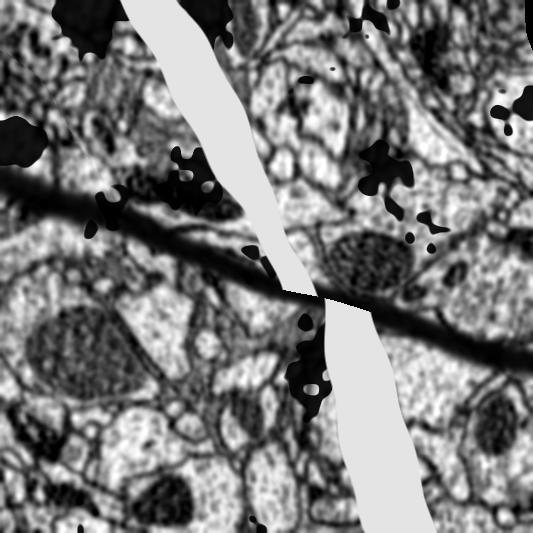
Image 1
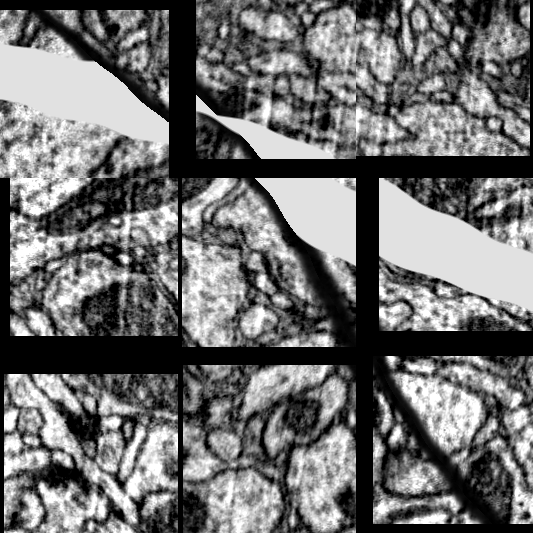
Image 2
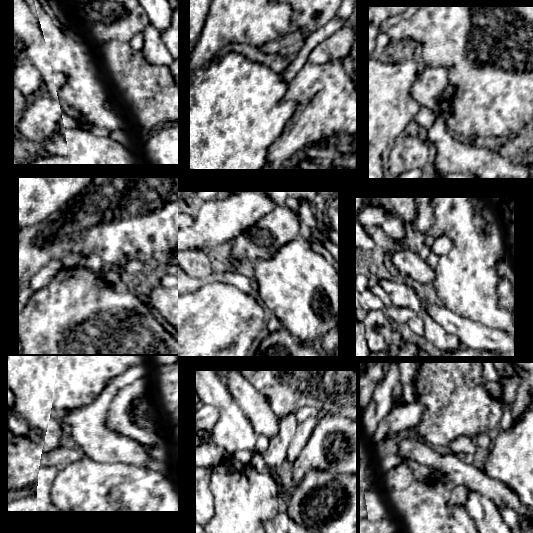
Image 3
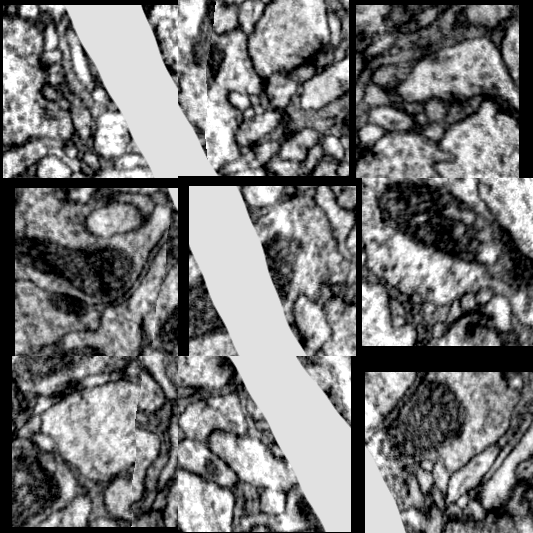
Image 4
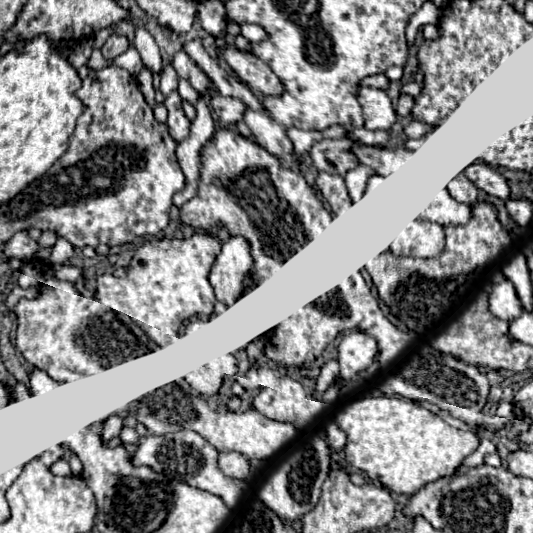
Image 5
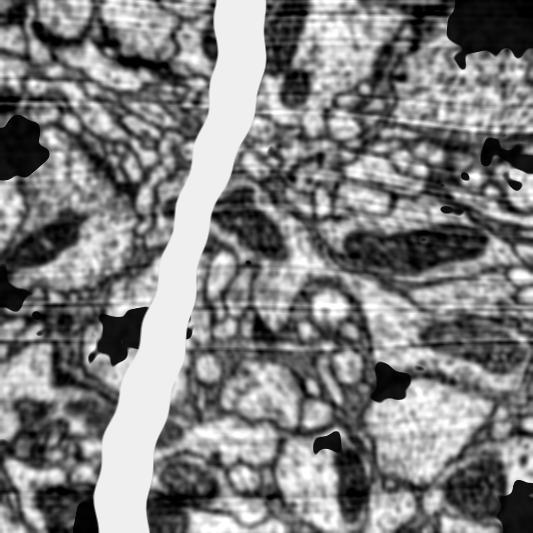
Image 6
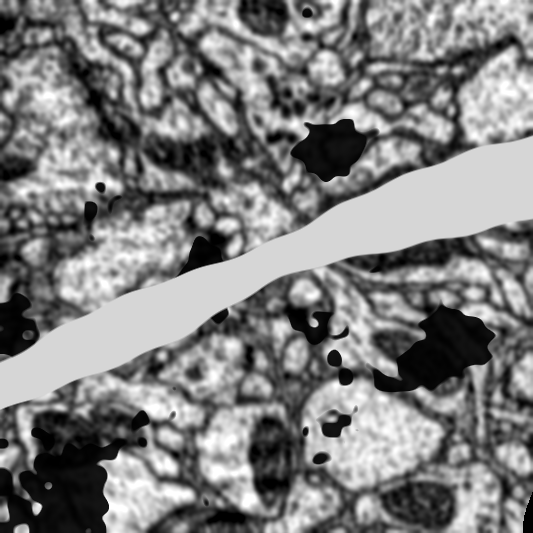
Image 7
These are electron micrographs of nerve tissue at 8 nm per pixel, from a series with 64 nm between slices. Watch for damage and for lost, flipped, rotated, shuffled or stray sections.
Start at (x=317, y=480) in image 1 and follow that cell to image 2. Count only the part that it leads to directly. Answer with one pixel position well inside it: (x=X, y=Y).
(x=397, y=441)

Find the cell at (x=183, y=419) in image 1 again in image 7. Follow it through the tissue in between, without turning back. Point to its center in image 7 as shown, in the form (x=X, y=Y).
(x=171, y=440)

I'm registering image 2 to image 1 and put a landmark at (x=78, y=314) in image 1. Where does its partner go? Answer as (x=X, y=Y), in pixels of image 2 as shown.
(x=129, y=286)

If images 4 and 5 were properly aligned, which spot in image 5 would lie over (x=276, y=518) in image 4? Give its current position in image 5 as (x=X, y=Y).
(x=223, y=478)

